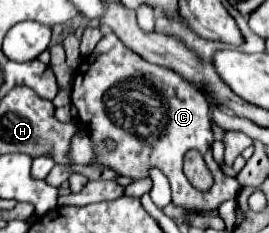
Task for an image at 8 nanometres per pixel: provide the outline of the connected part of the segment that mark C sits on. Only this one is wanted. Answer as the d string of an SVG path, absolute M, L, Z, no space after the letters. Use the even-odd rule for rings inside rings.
M107 32L95 50L81 60L73 78L71 100L77 108L79 122L87 128L93 142L95 158L89 166L105 166L131 180L149 178L149 170L159 168L171 184L171 202L179 208L201 214L217 210L221 202L237 196L237 180L227 176L211 156L213 132L209 104L203 92L169 68L159 68L143 60L139 54L131 52L131 48L127 48L113 32ZM105 138L115 140L117 148L113 152L103 148ZM187 150L197 150L205 158L215 180L211 190L201 192L185 178L183 154Z

